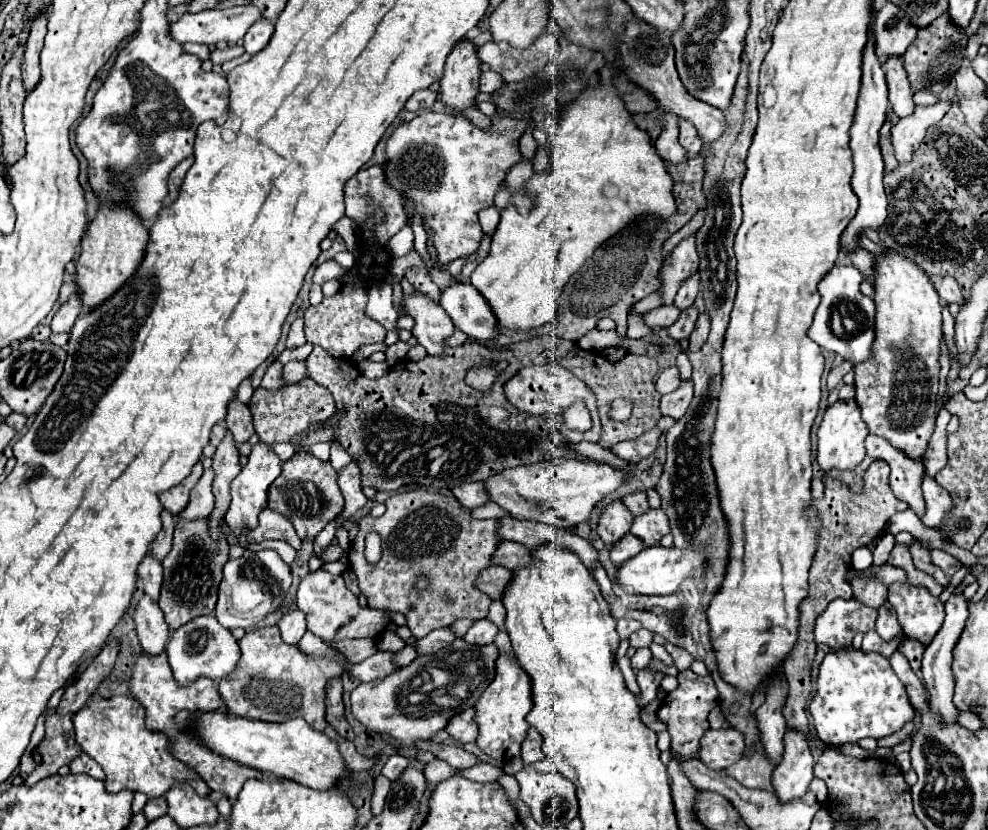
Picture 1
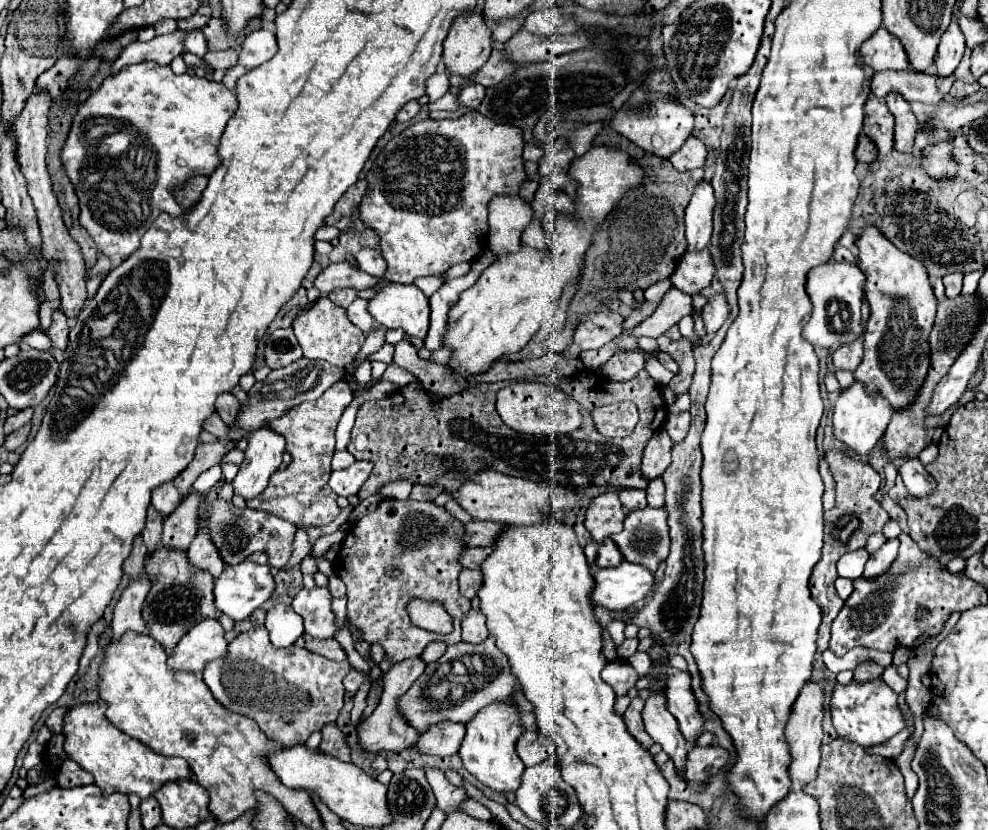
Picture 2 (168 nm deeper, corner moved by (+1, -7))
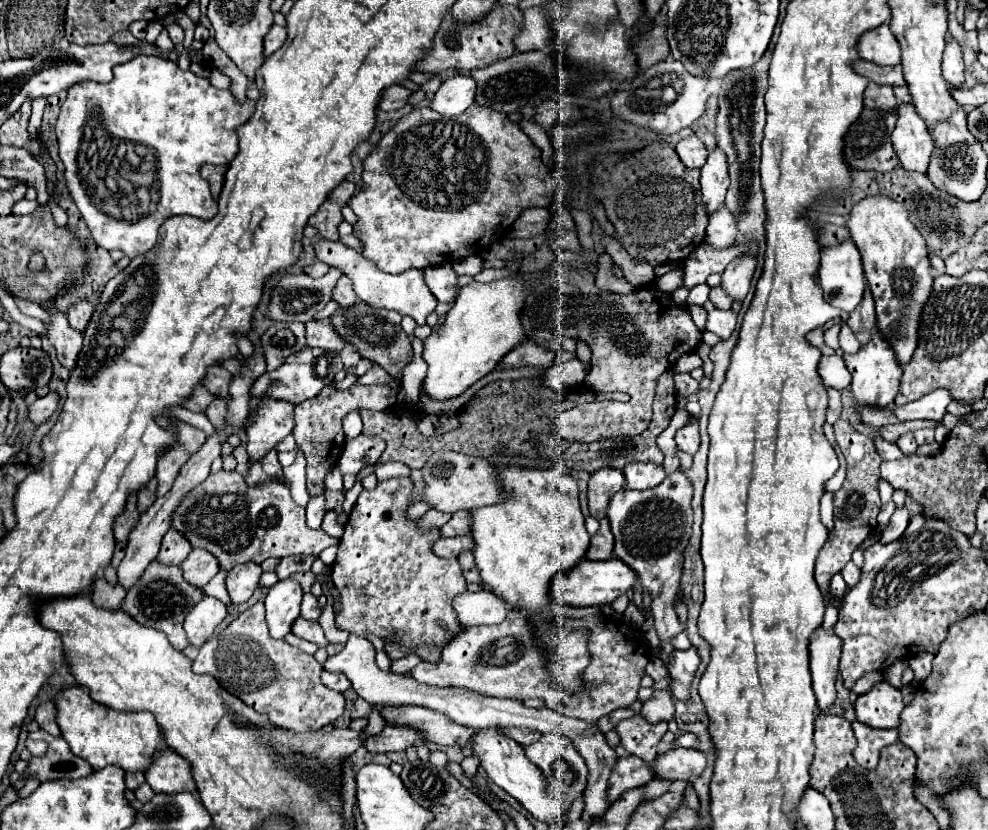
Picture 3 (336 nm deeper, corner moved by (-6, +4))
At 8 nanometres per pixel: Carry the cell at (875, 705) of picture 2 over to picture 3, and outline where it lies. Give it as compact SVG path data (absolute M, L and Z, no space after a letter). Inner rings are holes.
M878 682L868 694L858 696L856 704L856 718L872 728L898 728L900 724L900 712L904 710L904 702L902 702L902 692L896 690L894 686L890 686L888 682Z

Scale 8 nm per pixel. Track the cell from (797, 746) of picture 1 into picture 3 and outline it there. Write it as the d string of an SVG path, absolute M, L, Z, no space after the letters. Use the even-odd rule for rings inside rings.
M820 626L820 630L816 630L810 640L812 688L820 712L826 712L836 700L834 682L838 676L838 662L840 662L840 638L836 636L834 628L826 630L824 626Z

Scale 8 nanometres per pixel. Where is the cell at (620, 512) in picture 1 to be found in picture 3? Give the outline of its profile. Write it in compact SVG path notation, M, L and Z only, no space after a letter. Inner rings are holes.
M600 468L598 472L590 474L588 480L588 508L596 520L606 518L606 506L612 494L626 486L622 470L616 468Z

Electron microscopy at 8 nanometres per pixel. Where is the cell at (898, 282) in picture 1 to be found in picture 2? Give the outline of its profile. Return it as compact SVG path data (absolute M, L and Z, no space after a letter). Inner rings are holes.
M875 227L863 231L857 247L857 265L867 277L865 299L871 305L871 317L863 337L865 355L853 375L865 385L867 395L881 395L895 411L901 411L915 401L929 371L929 331L933 329L937 299L923 263L893 247Z

